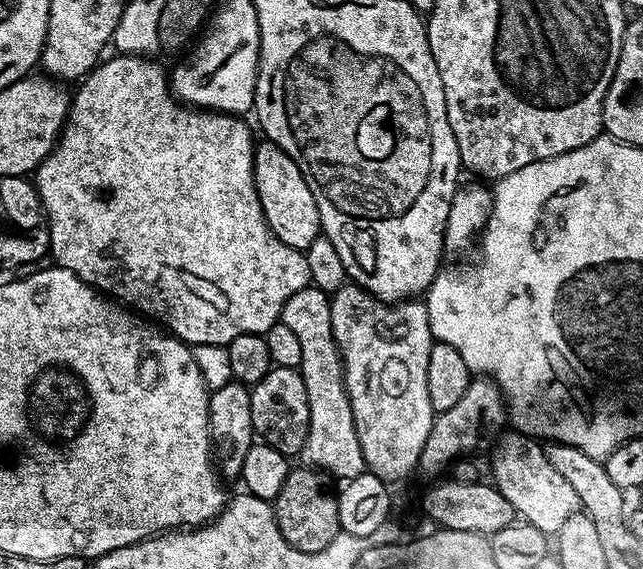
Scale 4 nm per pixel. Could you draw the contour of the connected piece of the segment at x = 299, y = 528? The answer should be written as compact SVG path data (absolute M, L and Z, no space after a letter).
M296 466L289 471L282 490L278 490L274 501L276 525L282 538L294 550L317 552L326 547L340 532L338 504L333 481L315 468Z

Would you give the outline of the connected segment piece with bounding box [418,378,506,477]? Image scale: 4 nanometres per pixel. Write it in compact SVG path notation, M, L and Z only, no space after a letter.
M472 378L469 379L468 385L466 386L466 392L462 394L462 398L458 398L458 403L455 406L450 406L450 410L446 410L445 412L438 412L435 413L434 419L432 421L432 425L430 426L430 434L426 438L426 446L422 446L422 454L420 455L420 463L418 465L419 471L424 471L426 475L428 476L436 476L439 477L441 474L439 472L444 472L453 467L459 461L461 458L468 458L471 456L468 456L471 454L471 452L476 452L479 450L480 447L483 446L483 444L491 445L493 441L497 439L505 431L506 425L504 425L504 420L506 424L506 405L504 402L504 395L500 393L500 388L496 384L496 381L491 378Z

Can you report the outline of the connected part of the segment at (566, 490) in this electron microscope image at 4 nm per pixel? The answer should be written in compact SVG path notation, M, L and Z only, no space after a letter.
M508 430L495 441L492 450L491 483L500 491L502 498L510 502L513 513L523 523L545 534L557 534L568 518L581 511L578 494L574 494L566 478L562 478L562 474L550 466L543 443L519 430Z

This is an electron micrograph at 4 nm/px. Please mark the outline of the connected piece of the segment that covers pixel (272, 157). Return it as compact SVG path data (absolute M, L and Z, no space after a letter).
M257 143L254 154L254 182L270 230L278 239L286 242L287 246L307 250L310 242L314 242L314 238L322 235L318 203L314 202L306 178L294 159L276 144Z

